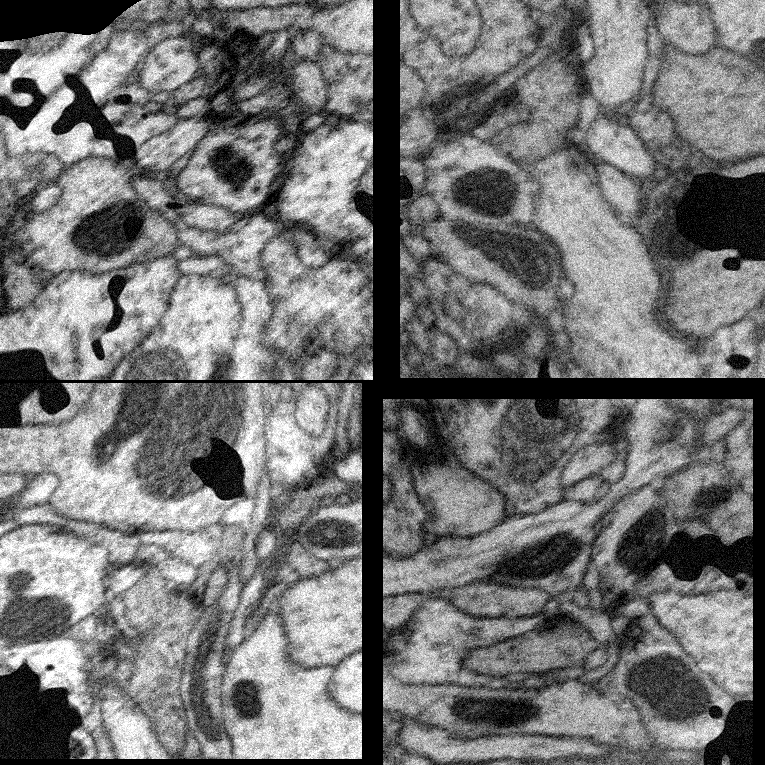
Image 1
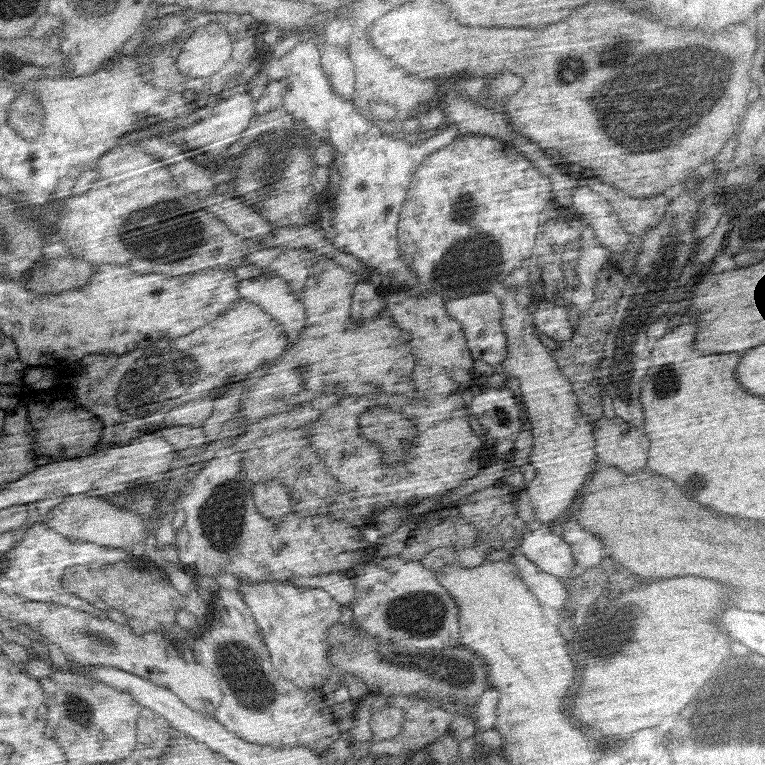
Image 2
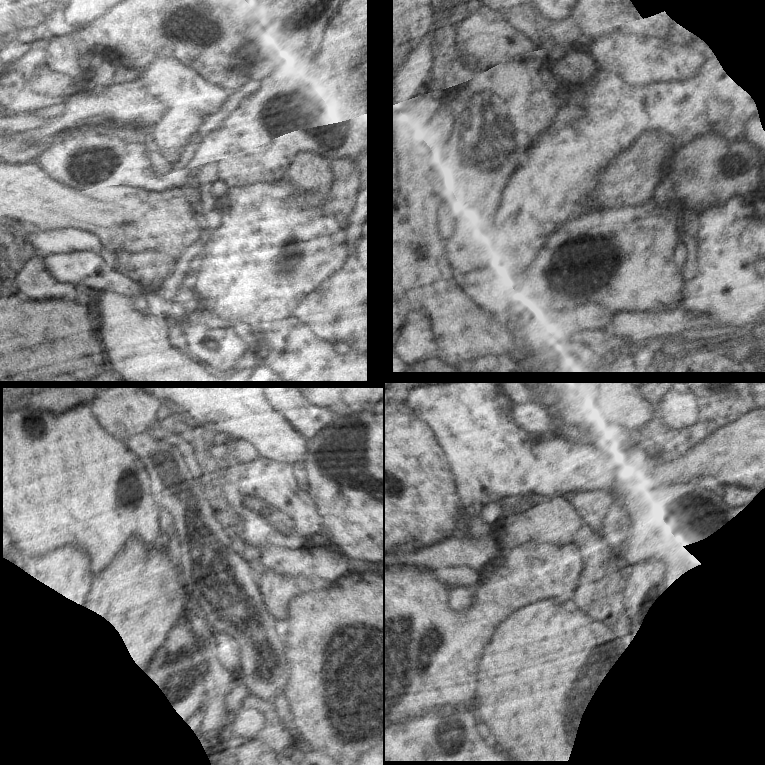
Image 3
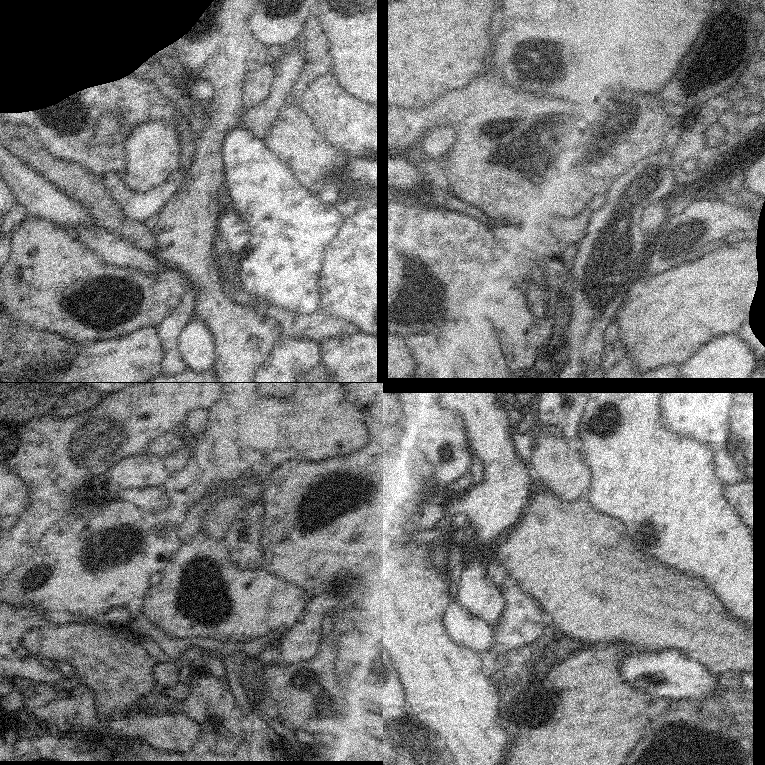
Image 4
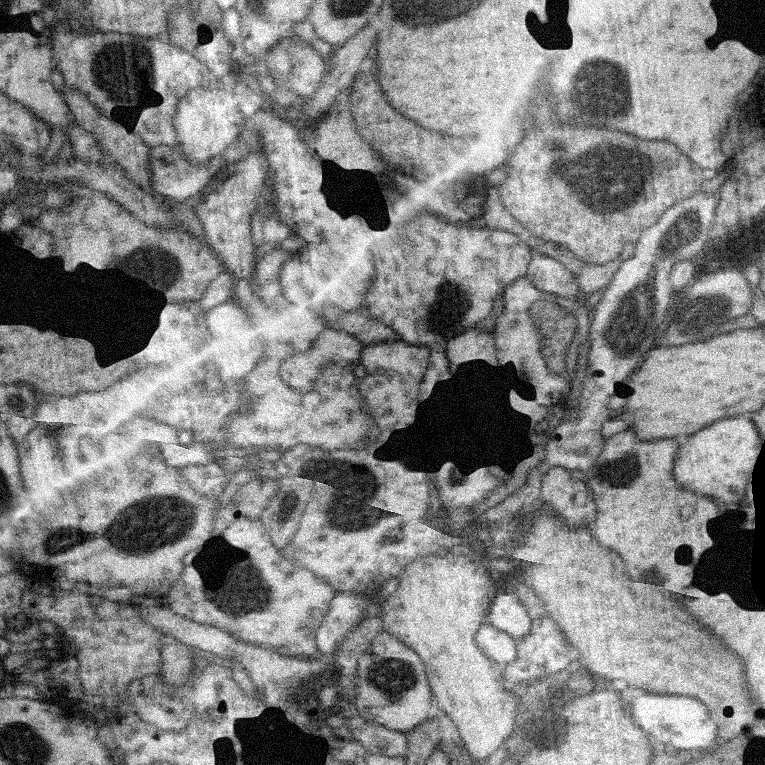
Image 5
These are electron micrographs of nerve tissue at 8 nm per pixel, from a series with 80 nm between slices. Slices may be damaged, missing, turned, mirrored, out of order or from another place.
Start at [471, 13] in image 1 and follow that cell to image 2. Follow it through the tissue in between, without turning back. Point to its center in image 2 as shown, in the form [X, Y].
[381, 425]

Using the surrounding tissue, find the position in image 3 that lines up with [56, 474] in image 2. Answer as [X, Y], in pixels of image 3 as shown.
[458, 0]

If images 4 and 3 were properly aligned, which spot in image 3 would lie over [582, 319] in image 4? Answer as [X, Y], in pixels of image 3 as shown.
[203, 519]

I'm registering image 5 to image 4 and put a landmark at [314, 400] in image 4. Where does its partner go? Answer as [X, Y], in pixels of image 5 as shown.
[334, 394]

